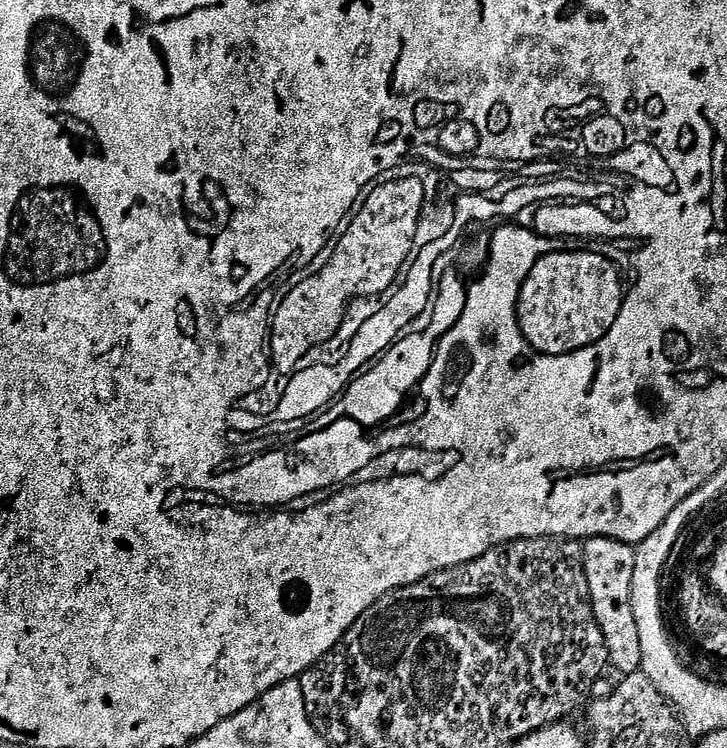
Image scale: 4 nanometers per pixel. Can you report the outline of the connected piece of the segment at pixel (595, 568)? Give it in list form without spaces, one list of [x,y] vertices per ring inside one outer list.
[[[589,536],[587,540],[583,541],[583,545],[586,582],[590,586],[590,602],[594,610],[594,618],[598,618],[602,638],[606,638],[608,663],[613,669],[616,667],[620,671],[621,677],[629,676],[642,669],[642,641],[638,635],[638,622],[634,622],[634,602],[632,601],[636,548],[609,536]]]

